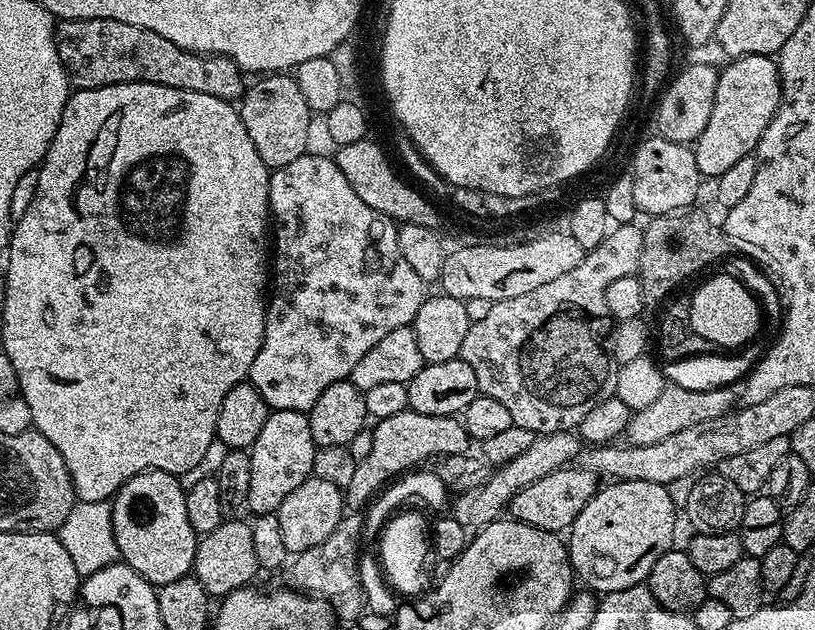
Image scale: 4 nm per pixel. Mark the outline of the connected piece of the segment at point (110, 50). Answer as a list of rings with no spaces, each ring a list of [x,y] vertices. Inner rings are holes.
[[[90,18],[89,20],[62,20],[56,24],[56,49],[58,58],[68,75],[68,83],[73,89],[101,88],[111,84],[157,84],[178,90],[194,90],[198,94],[210,94],[236,102],[242,96],[242,73],[240,67],[229,56],[217,56],[202,52],[191,52],[166,38],[138,26],[126,26],[126,22]]]

